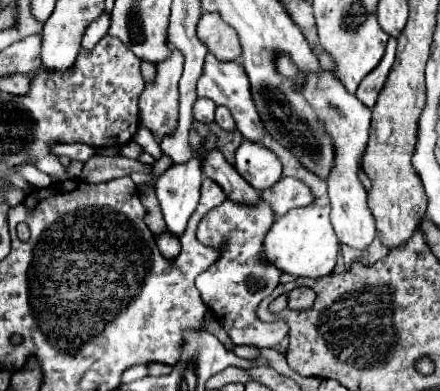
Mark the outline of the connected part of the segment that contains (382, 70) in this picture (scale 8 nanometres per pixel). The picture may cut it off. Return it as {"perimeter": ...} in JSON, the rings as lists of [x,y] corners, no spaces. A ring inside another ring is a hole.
{"perimeter":[[[391,38],[391,40],[387,42],[385,56],[383,56],[381,62],[377,64],[377,68],[369,72],[369,76],[359,84],[359,88],[357,88],[357,92],[355,92],[355,96],[357,96],[367,108],[371,108],[371,106],[375,104],[375,100],[377,100],[381,88],[383,88],[383,82],[385,82],[385,78],[387,78],[387,74],[389,74],[389,70],[391,70],[391,66],[393,66],[395,46],[397,46],[397,40]]]}

